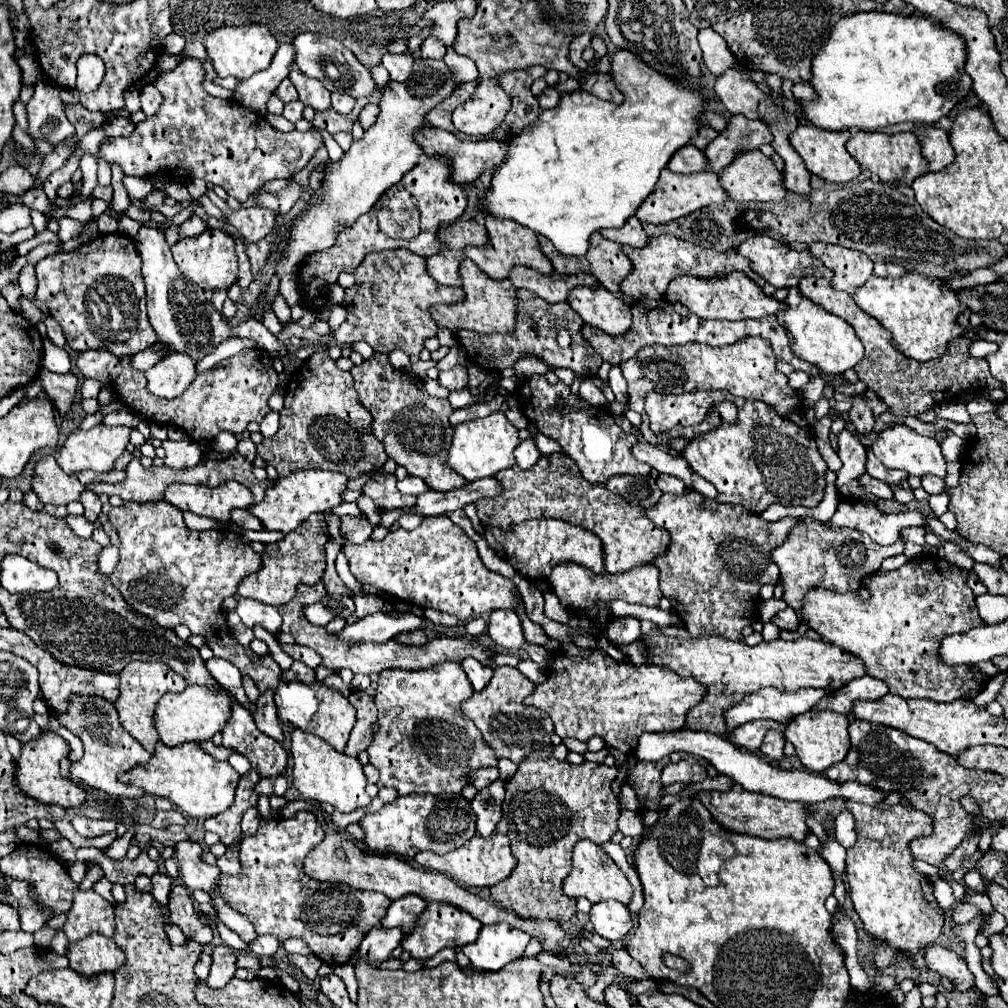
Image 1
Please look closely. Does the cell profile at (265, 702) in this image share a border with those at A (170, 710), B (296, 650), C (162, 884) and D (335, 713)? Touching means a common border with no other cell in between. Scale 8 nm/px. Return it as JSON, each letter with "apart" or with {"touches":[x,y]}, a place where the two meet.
{"A":"apart","B":"apart","C":"apart","D":{"touches":[276,707]}}

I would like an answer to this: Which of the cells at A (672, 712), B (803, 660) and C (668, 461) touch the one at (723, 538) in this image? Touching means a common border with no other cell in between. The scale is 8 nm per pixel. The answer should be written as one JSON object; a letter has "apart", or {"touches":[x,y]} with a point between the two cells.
{"A":"apart","B":{"touches":[719,635]},"C":{"touches":[699,491]}}

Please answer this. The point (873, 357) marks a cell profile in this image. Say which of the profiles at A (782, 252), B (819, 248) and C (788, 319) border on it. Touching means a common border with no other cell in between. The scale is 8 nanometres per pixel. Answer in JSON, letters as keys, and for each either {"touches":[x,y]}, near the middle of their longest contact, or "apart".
{"A":{"touches":[814,276]},"B":{"touches":[838,289]},"C":{"touches":[838,316]}}

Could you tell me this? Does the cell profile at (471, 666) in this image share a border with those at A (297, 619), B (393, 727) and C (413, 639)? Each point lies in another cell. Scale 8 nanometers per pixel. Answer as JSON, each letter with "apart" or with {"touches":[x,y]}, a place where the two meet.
{"A":{"touches":[477,660]},"B":{"touches":[466,677]},"C":"apart"}

